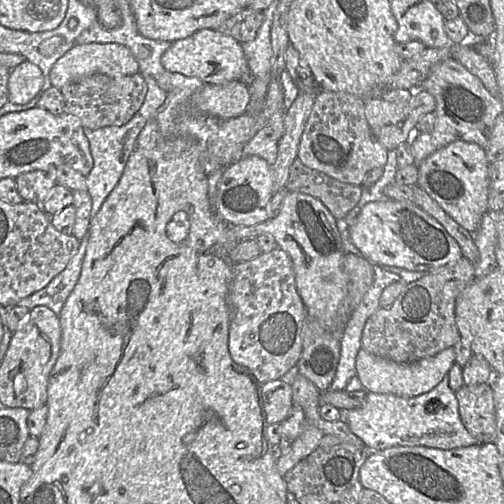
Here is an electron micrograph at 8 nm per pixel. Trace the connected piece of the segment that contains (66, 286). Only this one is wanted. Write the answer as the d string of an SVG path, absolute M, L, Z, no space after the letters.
M87 238L80 240L81 246L78 252L71 258L65 269L55 276L46 287L20 300L17 306L29 309L46 306L57 314L61 311L80 277Z

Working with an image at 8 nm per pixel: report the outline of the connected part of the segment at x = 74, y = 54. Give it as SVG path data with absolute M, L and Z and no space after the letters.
M116 43L75 44L53 65L52 86L61 89L79 78L93 75L134 75L139 64L131 51Z

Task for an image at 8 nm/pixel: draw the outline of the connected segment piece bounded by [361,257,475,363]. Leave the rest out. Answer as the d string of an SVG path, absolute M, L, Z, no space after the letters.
M462 257L454 264L448 264L427 273L419 280L408 283L393 304L379 308L365 323L361 336L361 347L375 356L398 363L415 362L436 355L447 348L453 348L461 340L455 316L456 301L464 288L475 278L475 265Z

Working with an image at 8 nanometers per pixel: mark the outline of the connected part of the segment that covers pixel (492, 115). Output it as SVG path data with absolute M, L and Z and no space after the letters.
M454 58L437 64L420 84L435 99L435 123L428 133L415 133L407 145L413 163L420 164L438 149L462 140L473 142L487 149L496 118L502 115L502 103L498 95L491 94L478 77L470 73Z

